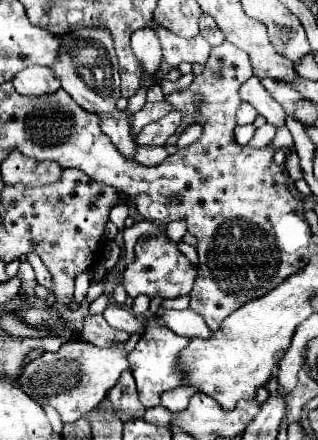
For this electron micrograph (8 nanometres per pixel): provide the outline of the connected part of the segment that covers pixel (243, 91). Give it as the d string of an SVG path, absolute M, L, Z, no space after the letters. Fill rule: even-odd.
M250 77L240 87L240 97L242 97L242 101L248 101L258 111L258 115L262 115L266 119L266 123L274 125L276 129L282 127L282 125L286 125L286 113L284 113L284 109L260 85L258 77Z

